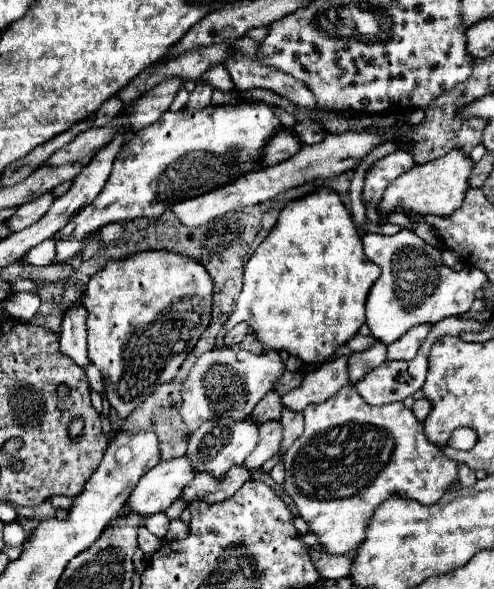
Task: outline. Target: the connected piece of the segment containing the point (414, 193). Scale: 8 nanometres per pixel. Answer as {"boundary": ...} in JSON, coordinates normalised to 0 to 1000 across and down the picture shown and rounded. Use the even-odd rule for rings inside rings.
{"boundary":[[[933,255],[917,261],[901,261],[877,275],[864,275],[860,282],[840,282],[824,295],[812,295],[800,302],[783,323],[775,326],[775,336],[767,343],[767,367],[771,380],[783,377],[783,363],[812,360],[812,363],[844,363],[844,367],[909,367],[917,363],[941,336],[945,326],[945,302],[957,289],[957,275],[945,261],[933,261]]]}

